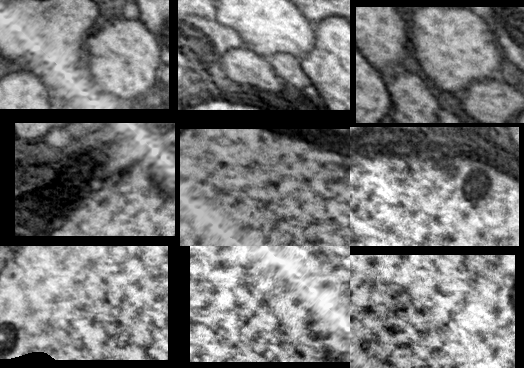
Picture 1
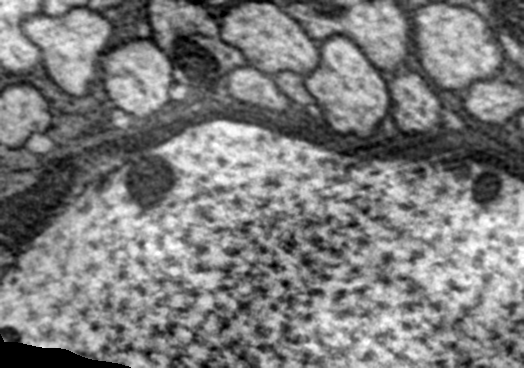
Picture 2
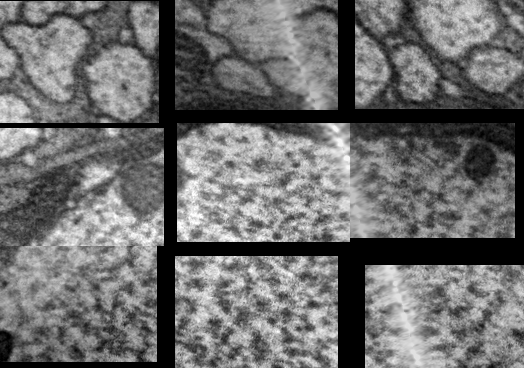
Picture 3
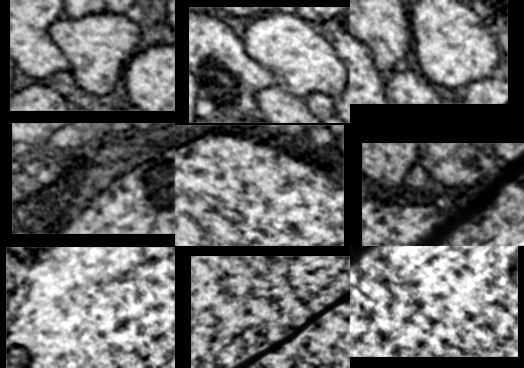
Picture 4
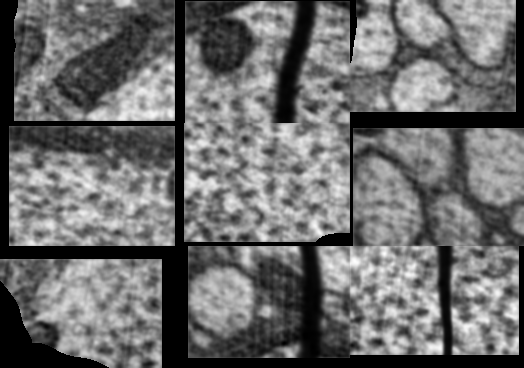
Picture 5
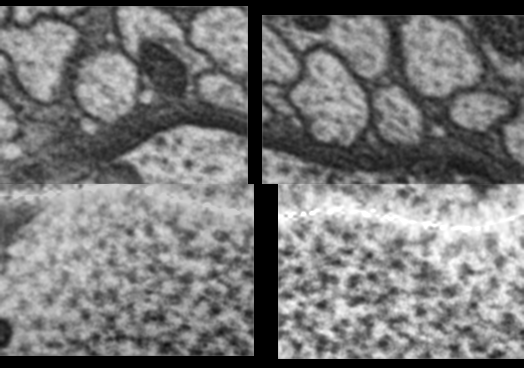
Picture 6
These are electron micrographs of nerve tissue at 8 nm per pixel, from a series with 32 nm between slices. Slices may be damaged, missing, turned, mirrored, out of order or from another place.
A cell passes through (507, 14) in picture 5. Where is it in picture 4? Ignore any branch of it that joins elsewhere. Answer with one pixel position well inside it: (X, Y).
(98, 46)

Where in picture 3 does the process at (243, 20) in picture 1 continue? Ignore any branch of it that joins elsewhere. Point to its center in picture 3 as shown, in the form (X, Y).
(258, 29)

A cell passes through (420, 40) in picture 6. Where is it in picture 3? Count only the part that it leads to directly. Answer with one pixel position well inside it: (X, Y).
(452, 14)

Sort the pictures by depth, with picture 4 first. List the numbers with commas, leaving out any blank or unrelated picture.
4, 5, 6, 2, 1, 3

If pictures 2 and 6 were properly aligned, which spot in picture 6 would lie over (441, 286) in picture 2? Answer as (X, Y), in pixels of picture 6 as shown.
(455, 270)

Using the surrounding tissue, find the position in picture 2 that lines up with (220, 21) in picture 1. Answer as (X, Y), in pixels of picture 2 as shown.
(222, 39)

